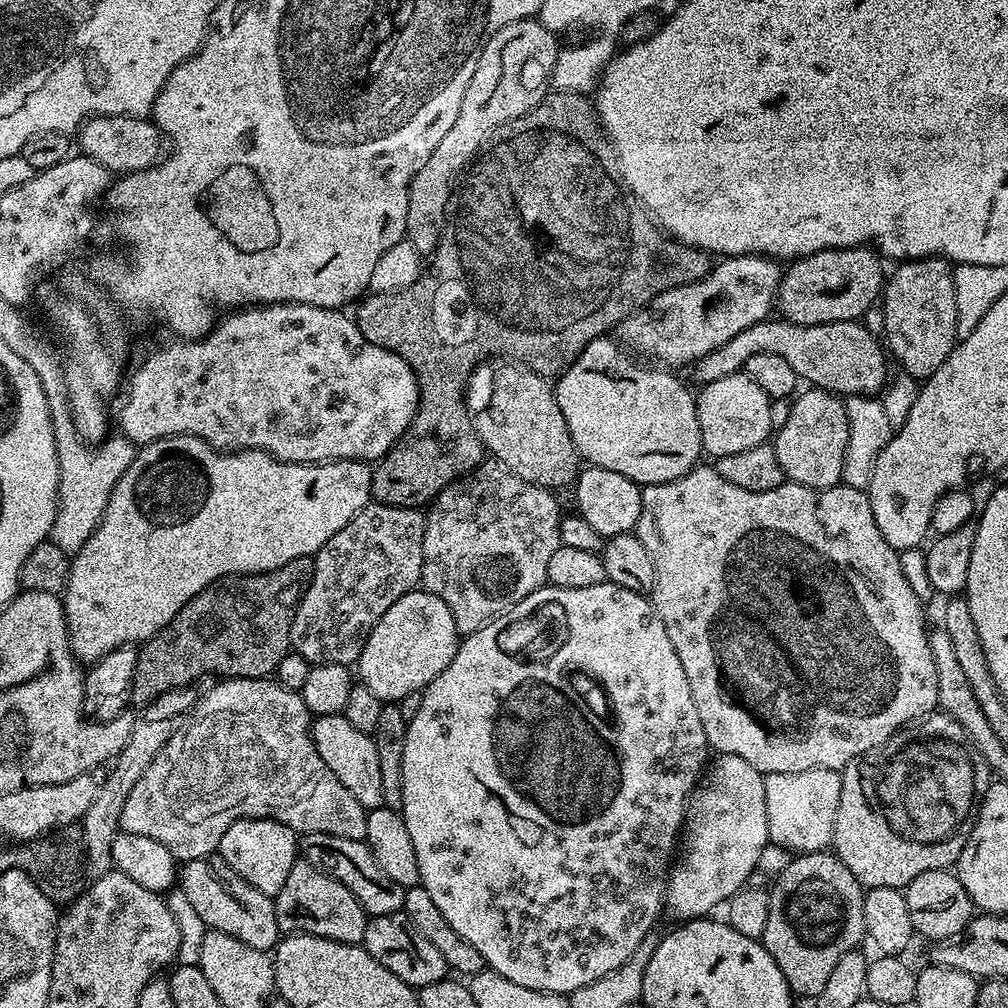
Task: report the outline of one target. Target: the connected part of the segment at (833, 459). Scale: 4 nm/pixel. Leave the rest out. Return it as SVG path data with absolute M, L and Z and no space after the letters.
M809 387L807 391L801 391L792 400L790 418L783 421L775 433L778 466L782 466L791 483L811 488L834 488L844 479L844 459L848 449L850 425L844 400L835 392L825 392L822 388Z

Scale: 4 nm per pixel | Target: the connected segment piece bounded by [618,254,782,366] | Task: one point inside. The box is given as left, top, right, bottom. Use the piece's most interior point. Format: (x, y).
(681, 325)

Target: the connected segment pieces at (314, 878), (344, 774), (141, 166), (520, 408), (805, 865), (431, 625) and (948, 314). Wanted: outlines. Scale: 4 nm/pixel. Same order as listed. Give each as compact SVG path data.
M297 859L290 870L286 886L274 897L276 917L281 933L293 936L330 938L343 944L363 945L369 915L342 882L327 876L322 870L310 866L304 859Z
M342 714L317 716L312 721L312 741L324 765L334 773L338 782L342 782L342 786L346 786L346 790L350 790L350 794L354 794L365 810L385 807L382 766L378 762L375 739L369 733L358 730Z
M93 116L78 129L78 148L112 174L141 172L160 163L166 152L161 125L138 116Z
M505 363L505 368L492 380L492 397L488 400L488 409L475 421L476 431L485 449L495 459L500 460L518 478L531 484L540 484L546 489L557 490L573 483L582 471L582 457L576 450L566 418L556 401L553 385L545 377L532 369Z
M831 851L823 852L805 852L803 854L793 855L790 866L786 866L786 870L782 870L782 874L775 877L773 888L770 888L770 914L766 918L766 930L762 937L764 949L770 954L770 958L774 958L774 962L778 962L778 970L782 970L782 974L788 983L788 989L797 997L809 996L815 998L823 993L826 982L830 982L837 975L836 967L840 964L840 959L847 952L852 952L860 943L865 943L866 933L864 930L864 893L865 889L854 878L854 874L850 874L850 870L842 861L837 858Z
M423 590L407 592L374 626L358 661L359 679L379 700L399 702L403 696L420 692L454 658L458 633L450 606Z
M928 256L924 260L905 260L895 265L896 269L891 269L890 275L887 277L884 290L882 293L882 311L884 313L884 330L882 333L883 343L886 345L887 351L890 353L891 359L901 364L903 375L912 376L916 381L923 382L929 376L934 374L934 370L938 370L938 366L942 366L942 362L946 362L946 358L956 349L958 339L955 328L955 282L953 280L953 265L949 261L938 257Z

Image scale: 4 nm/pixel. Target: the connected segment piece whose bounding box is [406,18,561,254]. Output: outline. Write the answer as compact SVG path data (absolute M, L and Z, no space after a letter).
M536 18L509 20L506 26L495 29L485 39L482 54L476 58L474 78L470 78L470 86L466 86L454 126L450 126L442 142L434 146L434 154L426 158L422 170L414 174L408 188L406 238L421 254L432 254L439 246L458 181L468 165L502 126L534 110L534 106L541 104L548 95L556 56L561 50L556 40L557 33L551 32Z

